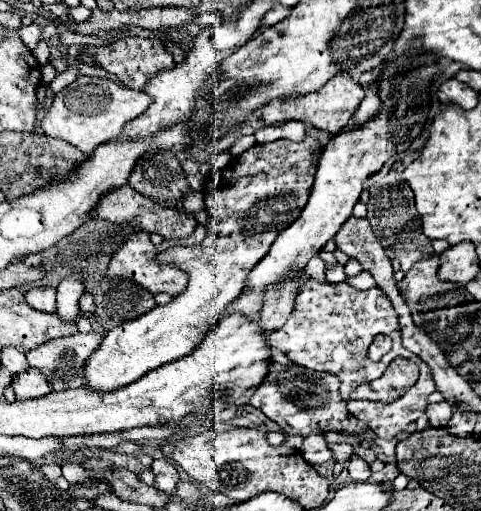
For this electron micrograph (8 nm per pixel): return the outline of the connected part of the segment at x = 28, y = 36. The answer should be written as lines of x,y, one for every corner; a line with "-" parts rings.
30,23
30,25
22,25
18,29
18,35
24,41
24,45
32,51
38,45
38,41
42,39
42,29
36,23

